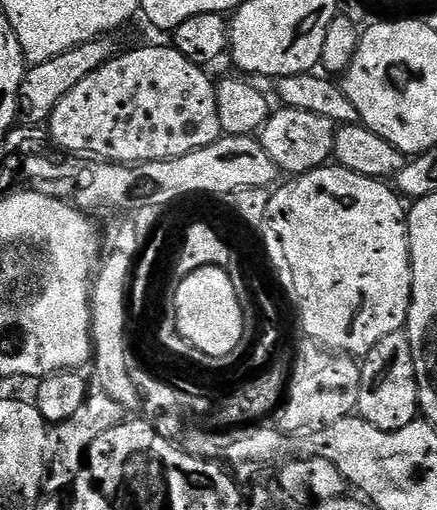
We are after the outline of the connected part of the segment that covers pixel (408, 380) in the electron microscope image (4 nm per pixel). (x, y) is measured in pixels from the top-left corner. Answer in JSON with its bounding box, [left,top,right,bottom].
[356,330,418,431]

